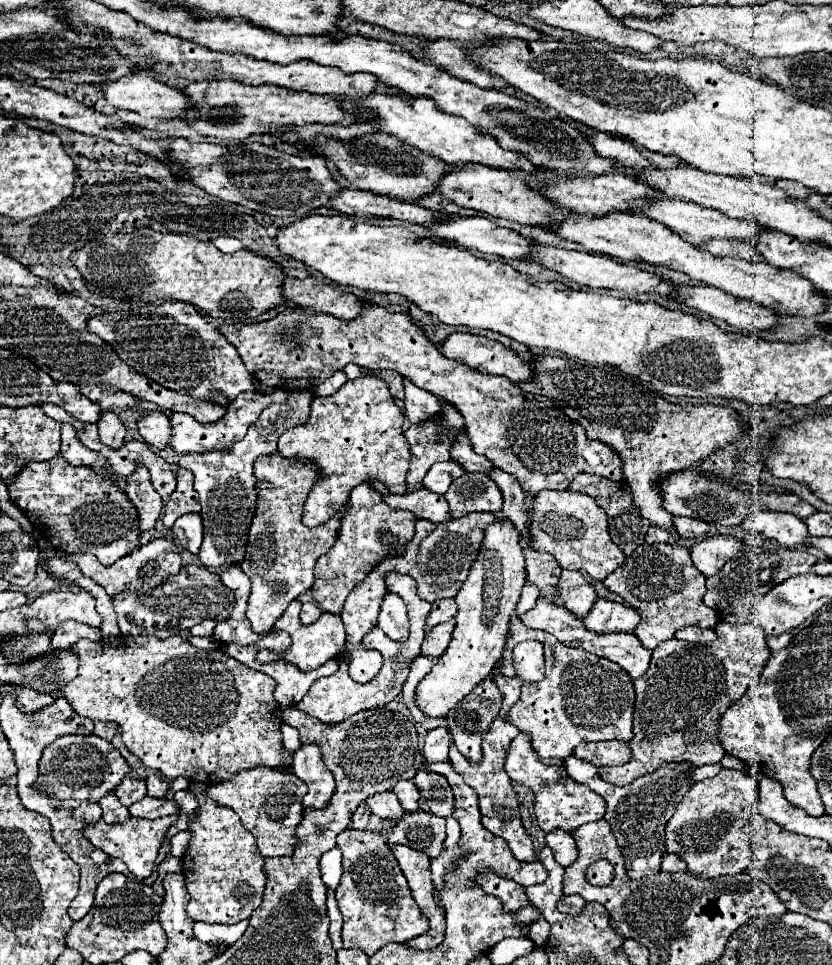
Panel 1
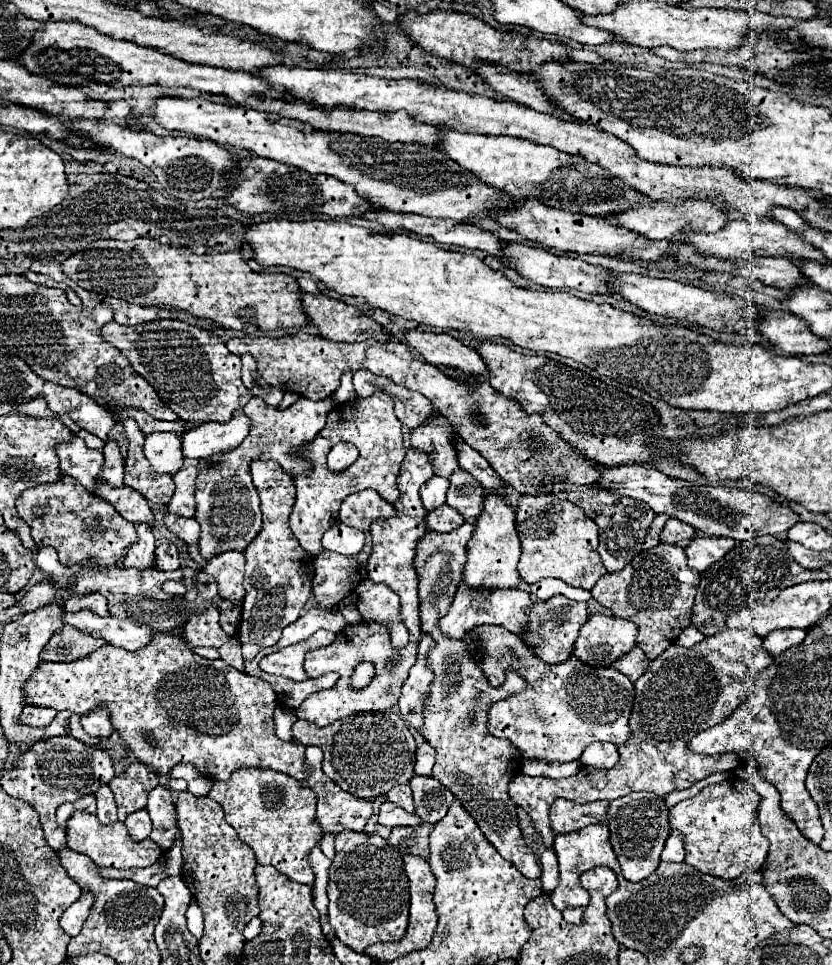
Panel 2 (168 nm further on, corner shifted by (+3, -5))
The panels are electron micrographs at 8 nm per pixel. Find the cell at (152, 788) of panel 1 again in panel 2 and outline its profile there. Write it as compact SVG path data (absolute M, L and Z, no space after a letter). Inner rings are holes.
M156 786L152 794L148 796L148 814L152 818L152 834L150 840L160 846L162 852L168 852L176 838L182 836L176 820L176 806L172 800L172 794L164 786Z

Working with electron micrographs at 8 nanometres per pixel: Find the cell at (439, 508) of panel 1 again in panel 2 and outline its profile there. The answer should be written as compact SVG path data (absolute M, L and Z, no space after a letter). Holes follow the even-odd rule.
M442 504L434 512L428 512L428 526L434 532L452 532L454 528L462 526L466 520L460 516L458 510L450 508L448 504Z

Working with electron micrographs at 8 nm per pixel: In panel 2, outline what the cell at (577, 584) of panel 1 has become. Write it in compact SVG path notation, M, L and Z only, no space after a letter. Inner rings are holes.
M552 596L550 600L536 602L528 608L528 626L524 634L518 634L518 636L524 640L526 646L534 650L534 654L542 662L548 662L548 666L552 666L568 660L574 648L574 642L578 638L578 632L586 624L586 620L588 620L586 602L574 602L564 596Z

